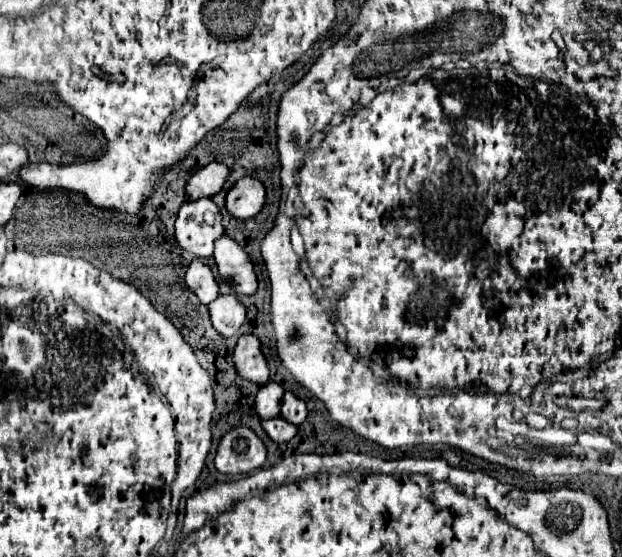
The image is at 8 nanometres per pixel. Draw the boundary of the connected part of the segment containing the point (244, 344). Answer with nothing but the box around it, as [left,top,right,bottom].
[232,334,268,386]

